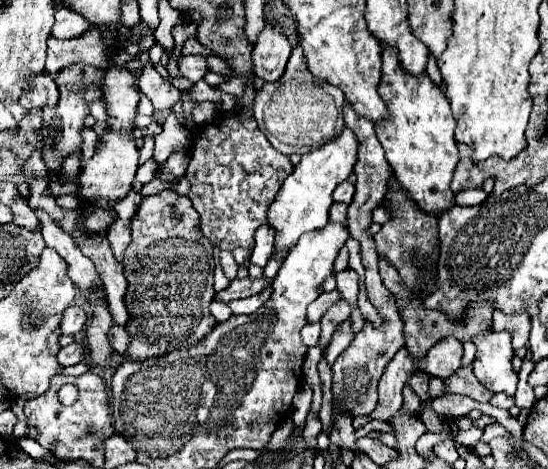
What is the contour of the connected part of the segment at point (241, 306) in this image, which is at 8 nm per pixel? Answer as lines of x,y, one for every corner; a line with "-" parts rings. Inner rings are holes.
264,288
264,292
258,292
256,296
252,296
252,298
242,298
242,300
232,300
232,304
228,304
230,306
230,310
232,310
232,314
254,314
268,298
270,298
270,288

